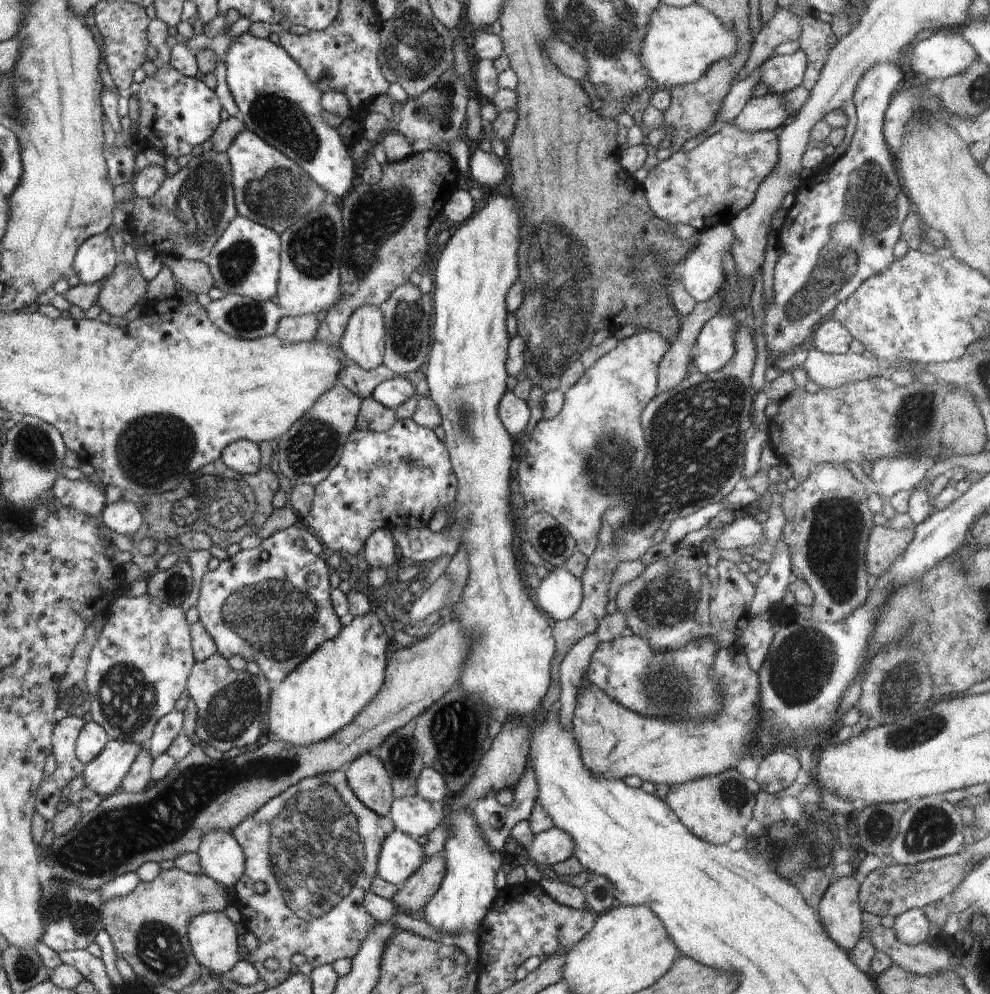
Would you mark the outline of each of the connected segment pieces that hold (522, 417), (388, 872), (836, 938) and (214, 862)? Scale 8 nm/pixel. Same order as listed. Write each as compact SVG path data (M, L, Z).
M506 391L499 402L498 414L504 428L517 439L517 436L527 427L531 408L526 401L518 398L512 391Z
M395 829L382 843L377 875L400 887L426 860L425 850L411 836Z
M855 875L838 877L825 890L816 910L830 938L846 952L856 946L863 932L858 901L860 883Z
M208 833L197 853L204 874L224 888L234 886L244 874L246 857L232 833Z

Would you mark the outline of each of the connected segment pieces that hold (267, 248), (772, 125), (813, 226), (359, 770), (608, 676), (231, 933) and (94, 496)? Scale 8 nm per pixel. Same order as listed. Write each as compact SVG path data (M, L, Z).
M237 214L218 237L206 263L214 277L215 287L220 288L224 294L236 293L265 301L277 294L280 253L281 240L276 231Z
M768 92L752 97L735 118L736 124L745 131L779 131L794 118L796 111L788 111L784 97Z
M878 63L864 73L853 94L858 121L850 145L830 166L826 166L830 168L828 180L818 180L815 175L803 180L794 192L791 208L779 215L773 241L779 256L774 269L774 300L765 306L763 325L770 362L798 350L822 318L826 318L866 279L890 268L896 259L894 245L901 240L902 223L913 207L906 190L899 186L893 166L895 157L885 141L883 128L885 112L894 94L902 88L905 76L899 66L888 63Z
M371 752L362 753L346 767L348 786L358 800L378 816L388 817L395 797L389 772L382 761Z
M626 632L614 640L599 642L592 654L583 684L598 687L614 702L618 702L624 708L637 712L643 717L663 721L684 721L685 723L692 721L699 725L703 721L713 721L725 703L721 678L713 665L714 657L719 650L716 642L708 636L697 641L690 641L671 651L657 651L640 636Z
M225 911L201 912L190 921L187 928L187 937L197 961L217 975L228 974L242 960L238 955L238 936L240 935L236 932L234 923L226 916Z
M62 477L54 483L53 488L57 504L62 503L62 507L75 508L88 516L101 514L108 503L105 492L106 486L96 478L90 482L88 479L73 481Z

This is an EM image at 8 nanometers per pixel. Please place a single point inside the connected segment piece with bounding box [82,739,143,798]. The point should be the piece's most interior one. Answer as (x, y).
(103, 775)

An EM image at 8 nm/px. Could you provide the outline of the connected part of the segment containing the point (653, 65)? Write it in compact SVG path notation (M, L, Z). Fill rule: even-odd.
M695 2L685 7L660 3L650 15L649 30L641 42L639 59L651 84L671 89L698 80L717 60L729 57L736 46L735 34L718 18Z

